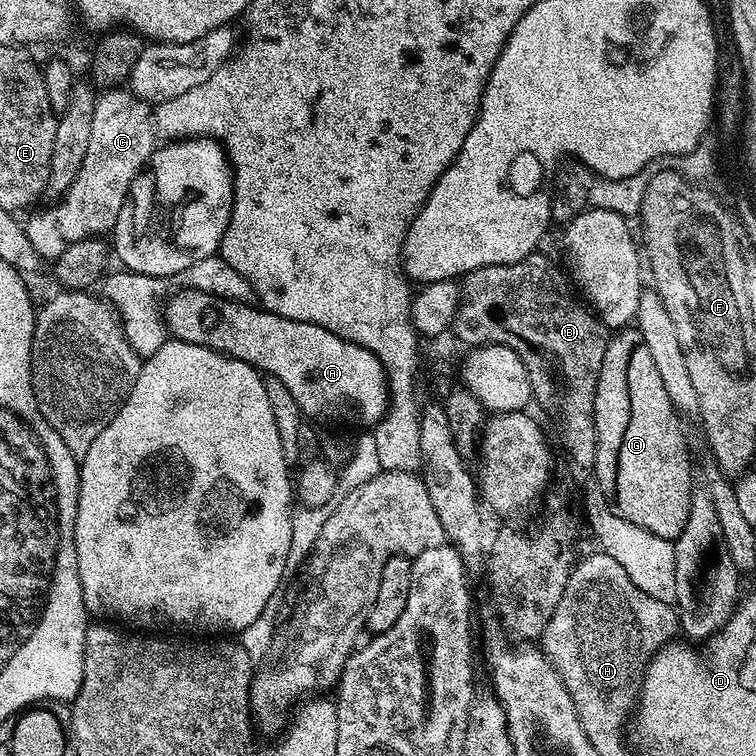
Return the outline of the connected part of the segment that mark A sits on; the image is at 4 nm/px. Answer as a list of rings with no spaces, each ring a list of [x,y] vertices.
[[[184,288],[177,296],[169,295],[163,305],[162,315],[169,337],[221,352],[224,356],[246,362],[265,377],[273,376],[285,388],[283,391],[287,399],[291,403],[293,400],[297,404],[293,405],[305,417],[321,416],[324,420],[340,420],[348,412],[349,400],[368,426],[374,426],[388,411],[388,376],[384,373],[382,362],[378,362],[370,350],[343,340],[328,328],[314,326],[310,322],[298,322],[291,316],[265,312],[259,306],[241,304],[238,300],[221,300],[211,292],[198,292],[194,288]]]

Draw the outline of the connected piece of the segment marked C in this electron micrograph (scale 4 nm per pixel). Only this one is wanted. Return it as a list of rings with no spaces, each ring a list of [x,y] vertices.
[[[128,90],[105,91],[94,106],[94,126],[78,178],[74,178],[59,200],[48,206],[52,208],[34,213],[23,225],[34,250],[45,261],[52,262],[74,242],[107,237],[107,232],[109,235],[115,229],[118,214],[128,201],[132,180],[144,169],[157,144],[150,105]]]

